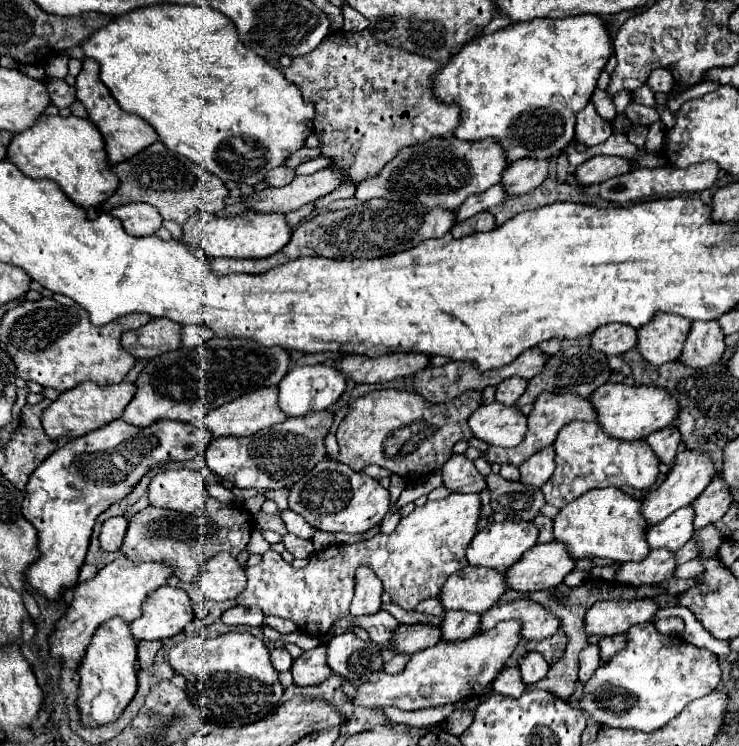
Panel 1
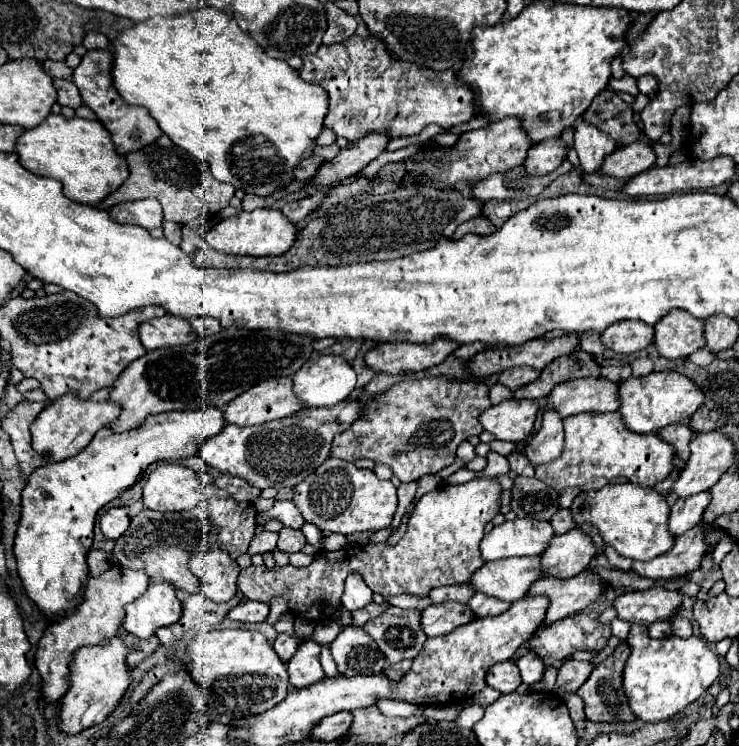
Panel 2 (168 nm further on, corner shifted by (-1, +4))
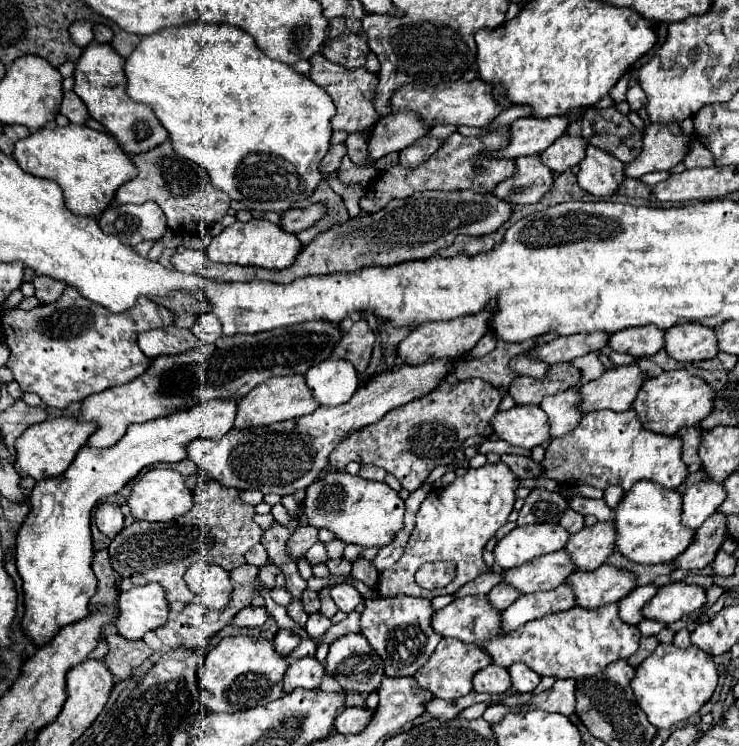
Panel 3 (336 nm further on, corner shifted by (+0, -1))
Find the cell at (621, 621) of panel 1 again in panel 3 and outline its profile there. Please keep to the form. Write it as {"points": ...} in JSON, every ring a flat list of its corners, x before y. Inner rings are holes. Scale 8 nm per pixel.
{"points":[[677,581,661,587,655,599,649,605,645,605,643,615,647,619,657,619,669,625,685,615,701,611,705,603,707,603,707,595,703,587]]}

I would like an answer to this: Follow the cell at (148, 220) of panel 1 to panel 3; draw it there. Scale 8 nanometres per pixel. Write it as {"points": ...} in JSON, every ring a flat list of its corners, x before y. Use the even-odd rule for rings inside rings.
{"points":[[157,203,141,205,111,205,99,219,103,233,117,235,125,245,137,245,141,241,159,241,167,231,165,213]]}

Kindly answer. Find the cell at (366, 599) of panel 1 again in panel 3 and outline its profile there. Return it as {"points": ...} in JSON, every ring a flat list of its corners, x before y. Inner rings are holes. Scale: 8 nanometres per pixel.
{"points":[[343,583,343,585,333,585,333,587,329,589,329,595,331,595,331,599,335,601,335,605,337,605,341,611,345,611,345,613,351,613,351,611,357,607,357,603,363,601,361,593,359,593,353,585,347,585,347,583]]}

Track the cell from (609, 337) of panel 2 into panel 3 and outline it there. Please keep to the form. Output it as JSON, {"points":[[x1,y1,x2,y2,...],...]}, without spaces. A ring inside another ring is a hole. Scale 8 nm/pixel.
{"points":[[655,325,631,327,619,333,613,333,609,347,619,353,629,353,633,357,651,357,661,351,665,345,665,331]]}

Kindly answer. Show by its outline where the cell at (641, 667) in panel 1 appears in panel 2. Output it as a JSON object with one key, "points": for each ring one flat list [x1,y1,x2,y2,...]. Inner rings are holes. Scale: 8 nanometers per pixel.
{"points":[[632,624,628,632,628,646,630,646,630,656,624,666,624,692,628,696,628,706,632,708,632,714,644,722,660,722,676,716,682,712,688,704,698,700,710,686,712,682,720,676,720,666,718,666,718,656,708,648,706,640,690,636,690,638,678,638,678,636,666,636,666,638,652,638,648,634,646,626]]}

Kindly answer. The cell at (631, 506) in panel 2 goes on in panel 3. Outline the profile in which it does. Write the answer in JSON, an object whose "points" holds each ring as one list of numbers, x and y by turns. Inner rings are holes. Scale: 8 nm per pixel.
{"points":[[639,481,625,493,623,501,615,509,617,525,617,549,635,563,657,565,669,563,681,555,695,539,695,529,687,529,681,523,683,495,673,489,663,489,655,481]]}

